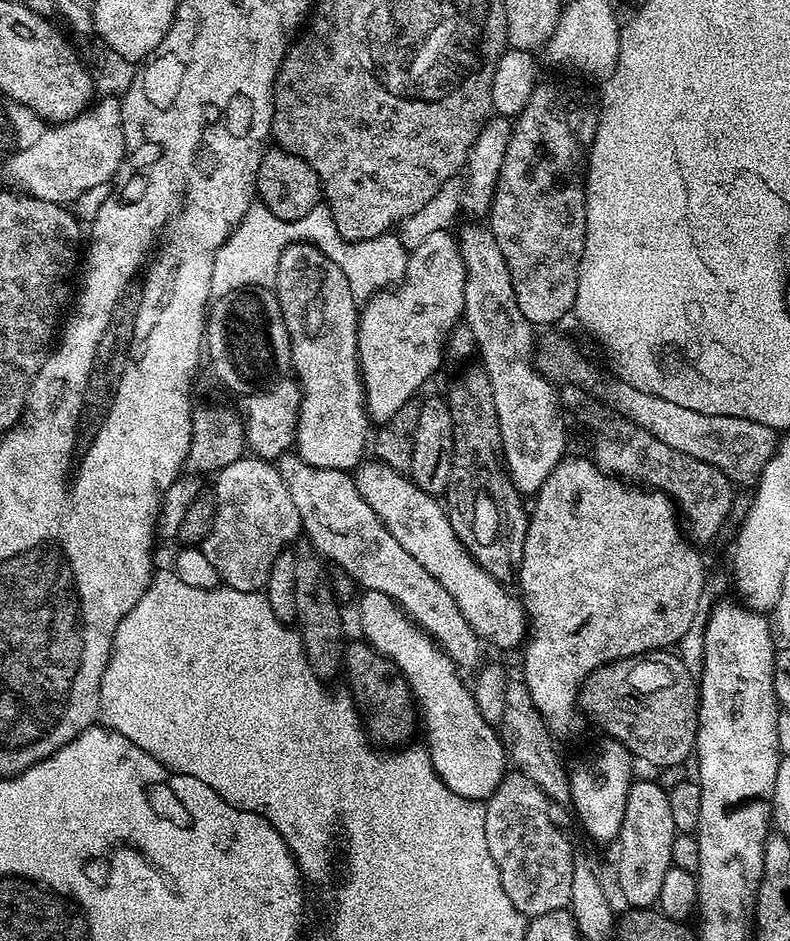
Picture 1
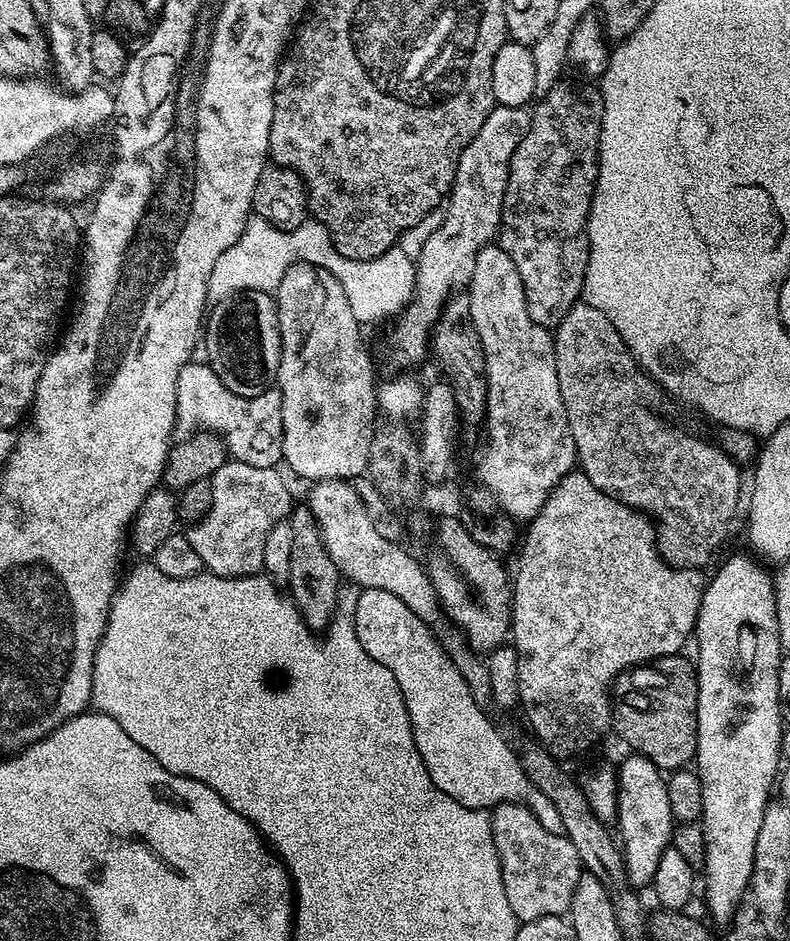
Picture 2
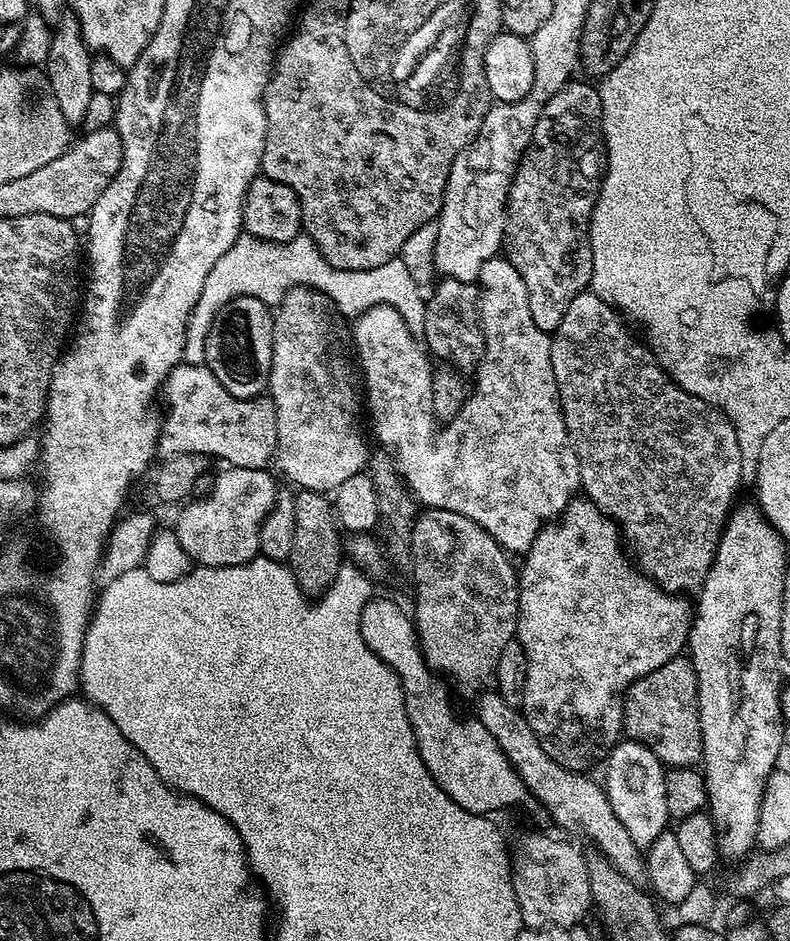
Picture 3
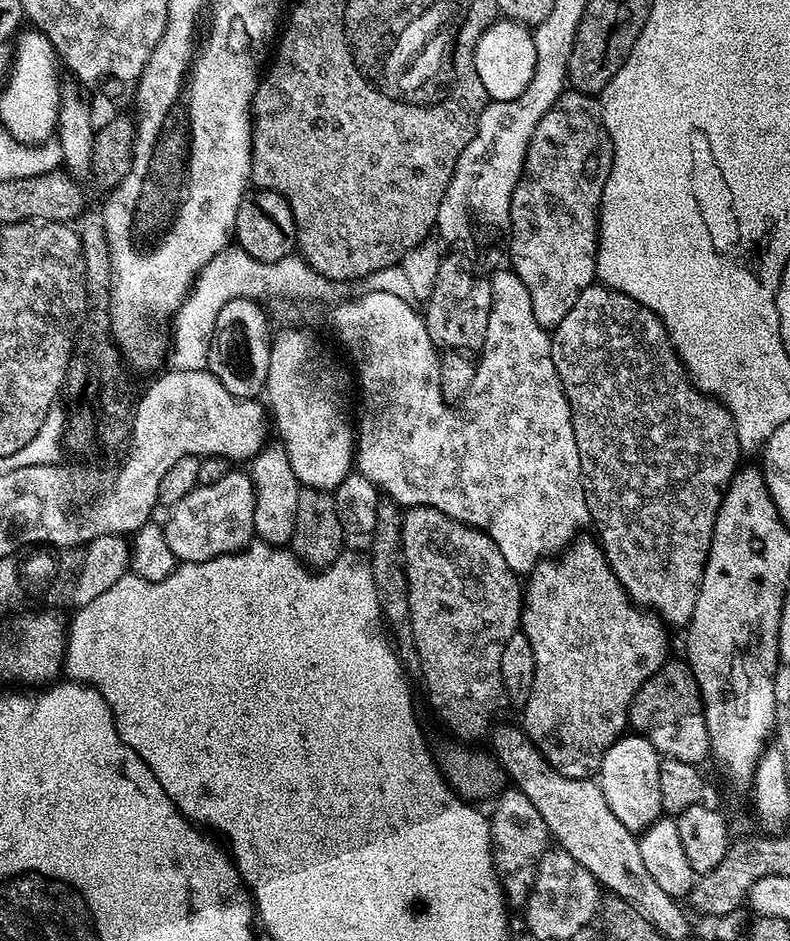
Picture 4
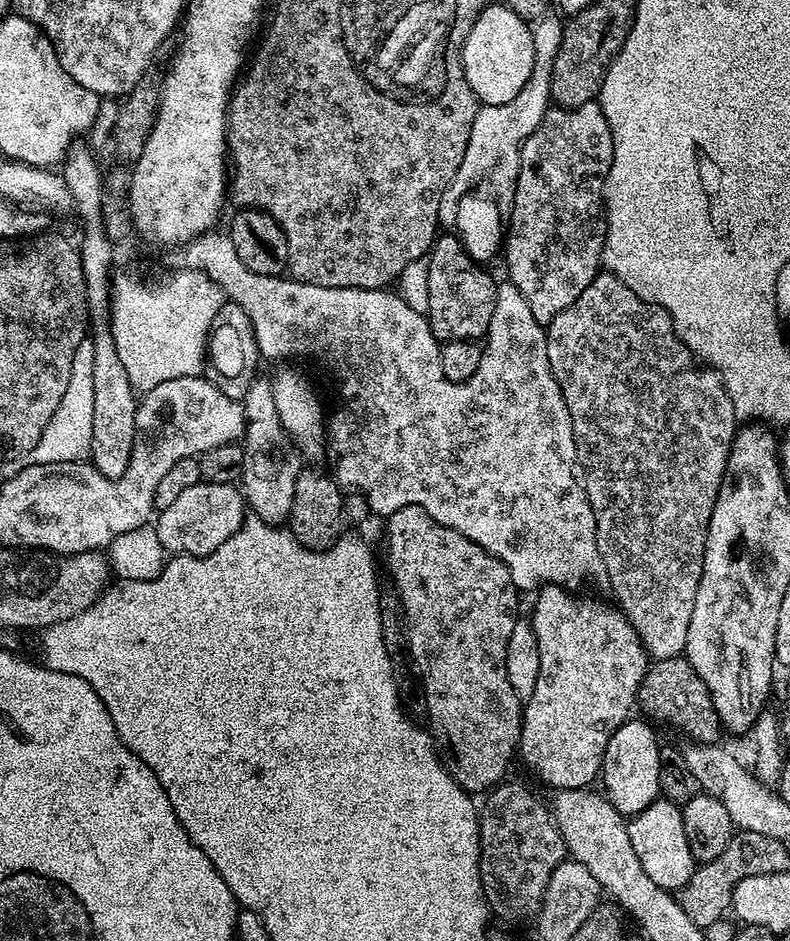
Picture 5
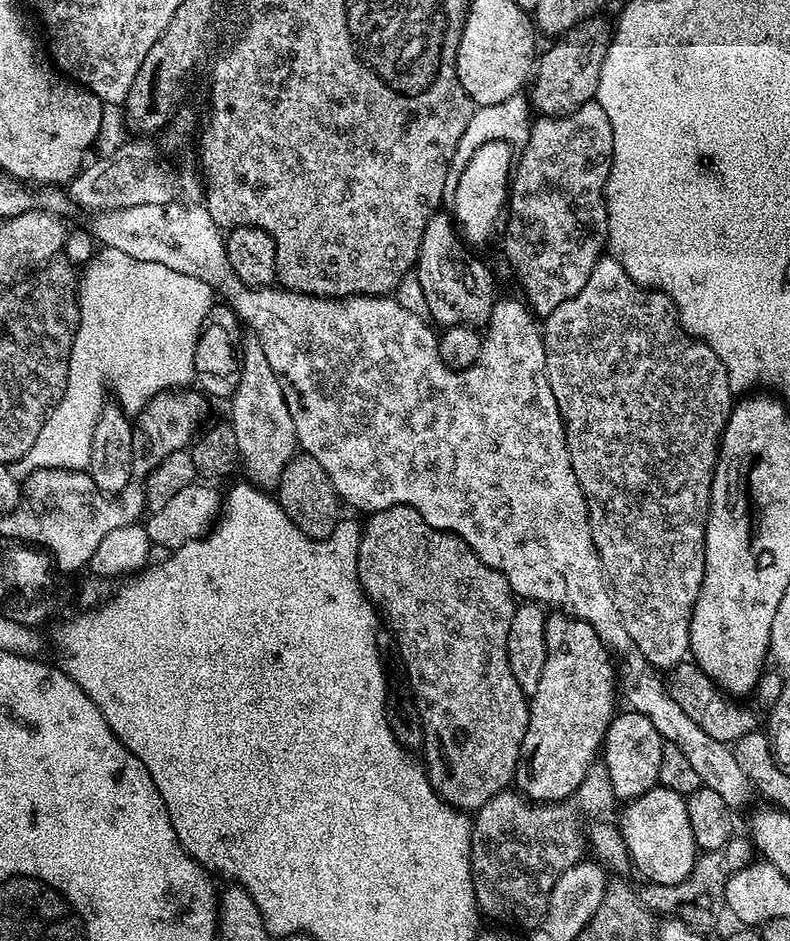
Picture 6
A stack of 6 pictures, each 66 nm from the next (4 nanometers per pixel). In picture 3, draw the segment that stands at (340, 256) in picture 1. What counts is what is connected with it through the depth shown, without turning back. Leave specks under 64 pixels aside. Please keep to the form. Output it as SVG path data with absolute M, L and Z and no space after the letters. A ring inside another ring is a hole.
M241 234L234 246L230 246L230 250L226 250L226 254L222 254L222 258L214 262L214 270L210 270L206 286L202 286L202 294L188 319L183 363L204 364L208 331L218 310L222 310L226 302L239 296L249 296L258 298L263 304L278 306L288 289L297 286L317 288L324 292L335 304L341 317L355 318L374 306L385 304L402 314L407 328L417 338L423 337L425 332L427 303L424 298L420 298L421 285L416 284L414 278L410 278L406 262L397 258L382 262L382 266L374 266L374 270L338 270L330 266L326 258L322 258L316 244L306 234L295 236L285 244L270 244L259 236Z

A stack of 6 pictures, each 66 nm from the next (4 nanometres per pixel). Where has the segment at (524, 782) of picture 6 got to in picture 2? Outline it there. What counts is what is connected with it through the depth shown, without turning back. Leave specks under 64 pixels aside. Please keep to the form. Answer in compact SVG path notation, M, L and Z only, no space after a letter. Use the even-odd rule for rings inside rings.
M579 470L567 472L552 488L551 494L546 498L542 510L530 521L527 521L528 533L523 533L520 548L520 565L514 568L514 579L511 581L512 589L512 622L510 625L510 644L516 650L518 658L518 690L520 691L519 707L524 708L524 716L537 736L539 743L547 752L557 758L576 756L587 748L592 748L604 735L609 735L612 727L612 698L610 685L617 676L637 666L648 666L658 662L663 656L674 656L681 651L684 643L689 643L690 637L696 630L696 619L702 602L702 594L706 587L706 580L697 569L674 568L664 563L663 556L656 548L655 523L644 513L635 508L626 506L622 501L608 496L586 474Z

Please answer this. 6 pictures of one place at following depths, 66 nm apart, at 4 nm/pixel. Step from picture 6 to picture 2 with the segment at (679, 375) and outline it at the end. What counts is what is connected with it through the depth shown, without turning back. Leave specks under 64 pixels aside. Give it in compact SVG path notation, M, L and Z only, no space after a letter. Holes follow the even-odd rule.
M577 302L570 311L566 314L566 318L562 318L562 322L557 324L554 329L554 343L556 345L556 369L558 370L558 390L562 394L562 402L564 403L564 409L566 410L566 418L568 419L568 425L570 426L570 434L574 438L574 446L576 447L576 459L578 461L579 471L586 474L586 478L590 478L590 482L594 482L594 486L598 486L598 490L602 490L606 495L613 496L614 499L622 501L626 506L635 508L636 511L644 513L645 516L651 518L656 526L656 548L659 550L660 555L664 558L664 563L671 564L674 568L694 568L697 570L704 570L704 567L712 560L712 555L719 550L724 544L724 539L728 536L728 531L732 528L732 519L736 516L736 507L740 504L740 472L735 460L732 460L724 453L724 449L720 447L719 443L713 442L712 444L708 440L703 440L700 436L691 436L690 433L680 433L678 429L671 428L666 421L660 416L655 416L650 409L644 405L644 396L640 393L640 380L642 381L642 373L640 367L636 365L636 359L628 353L628 348L622 342L622 338L618 334L612 323L600 310L594 310L592 306L583 302Z

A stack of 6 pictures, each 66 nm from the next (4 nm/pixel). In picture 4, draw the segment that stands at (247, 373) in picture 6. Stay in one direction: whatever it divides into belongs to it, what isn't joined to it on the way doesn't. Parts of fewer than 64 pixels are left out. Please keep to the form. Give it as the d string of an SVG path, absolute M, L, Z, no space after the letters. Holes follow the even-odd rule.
M276 442L273 444L265 445L258 455L252 457L248 466L249 476L255 486L254 534L265 544L287 547L292 541L298 494L302 485L290 466L289 456L283 445Z

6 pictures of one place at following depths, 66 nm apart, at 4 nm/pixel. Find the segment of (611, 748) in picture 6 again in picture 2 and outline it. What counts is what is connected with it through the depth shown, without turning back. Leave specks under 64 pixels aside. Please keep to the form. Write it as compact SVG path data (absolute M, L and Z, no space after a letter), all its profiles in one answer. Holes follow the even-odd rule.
M635 754L617 767L617 819L616 826L620 830L618 838L620 849L624 853L624 865L628 882L632 887L643 888L651 885L654 873L658 870L659 859L671 845L676 821L670 810L667 781L657 768L644 756Z

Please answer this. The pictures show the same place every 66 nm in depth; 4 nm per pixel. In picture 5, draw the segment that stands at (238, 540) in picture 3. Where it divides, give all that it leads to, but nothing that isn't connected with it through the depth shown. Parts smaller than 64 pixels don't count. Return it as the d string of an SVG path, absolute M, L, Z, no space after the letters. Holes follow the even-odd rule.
M201 482L186 489L171 506L159 509L154 527L158 534L158 542L162 542L165 553L204 557L218 550L218 546L226 542L226 538L233 536L244 525L245 519L244 494L235 483Z

